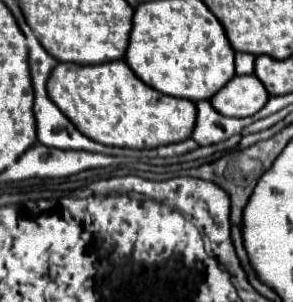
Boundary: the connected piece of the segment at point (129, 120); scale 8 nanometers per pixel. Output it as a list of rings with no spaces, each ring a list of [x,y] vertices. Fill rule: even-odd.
[[[123,60],[97,66],[59,62],[47,80],[47,94],[83,136],[99,144],[121,142],[123,146],[119,148],[157,148],[187,140],[197,116],[197,108],[191,100],[165,96],[149,88]],[[129,142],[143,142],[143,146],[127,146]]]

